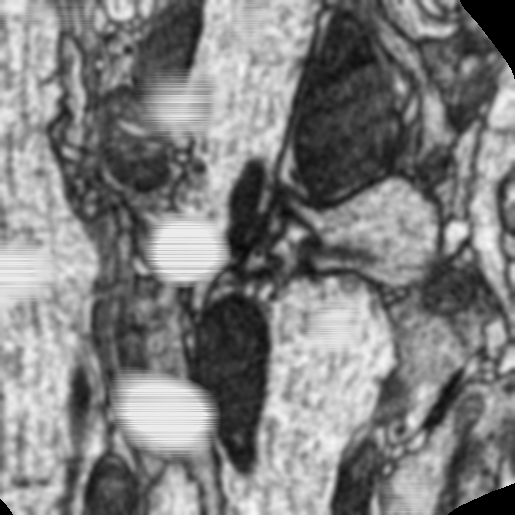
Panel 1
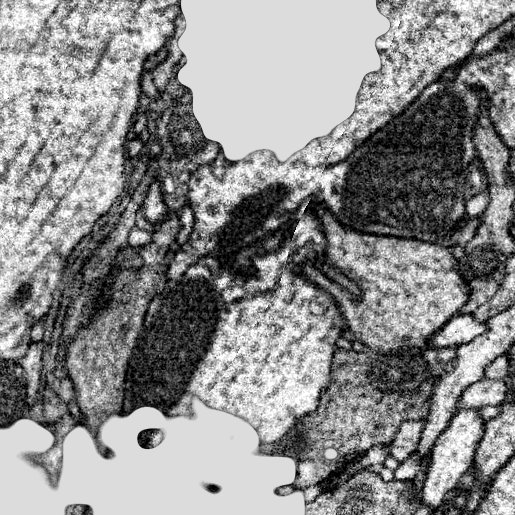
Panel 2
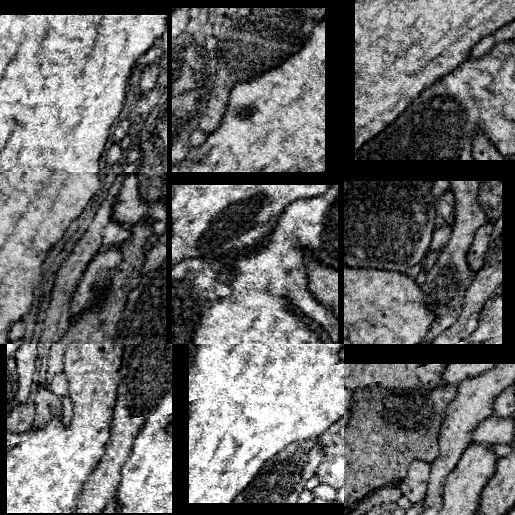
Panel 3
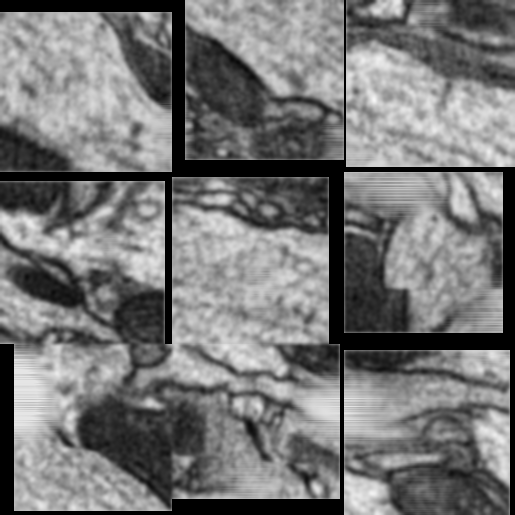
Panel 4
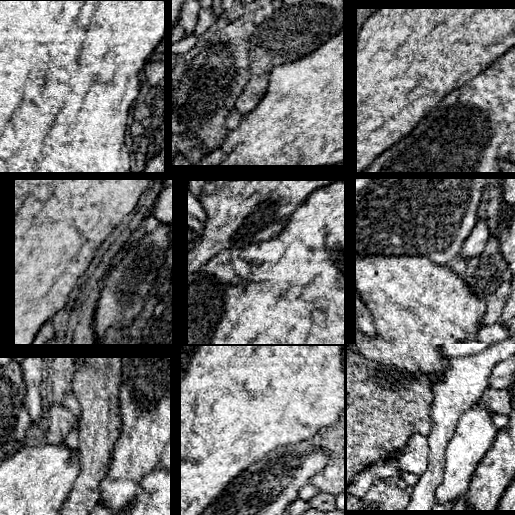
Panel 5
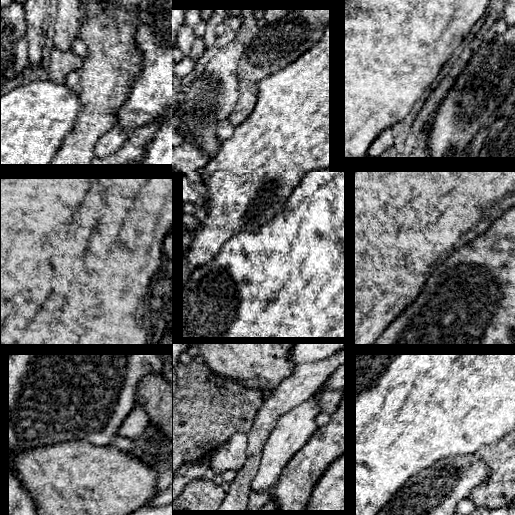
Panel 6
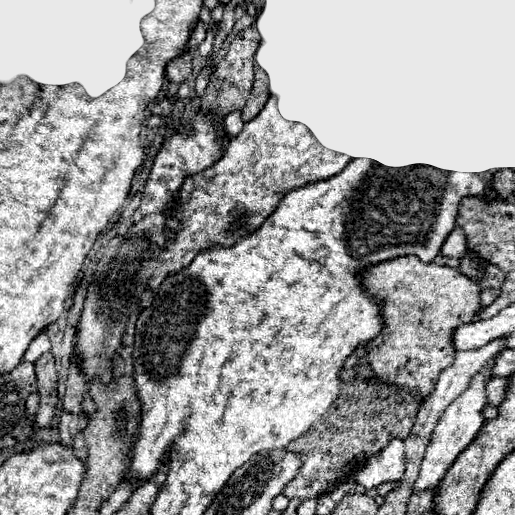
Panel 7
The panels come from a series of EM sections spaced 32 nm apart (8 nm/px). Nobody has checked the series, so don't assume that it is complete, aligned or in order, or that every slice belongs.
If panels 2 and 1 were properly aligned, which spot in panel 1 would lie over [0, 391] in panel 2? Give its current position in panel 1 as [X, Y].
[111, 488]

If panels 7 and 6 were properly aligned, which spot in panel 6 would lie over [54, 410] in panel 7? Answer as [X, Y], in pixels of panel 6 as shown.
[44, 53]

